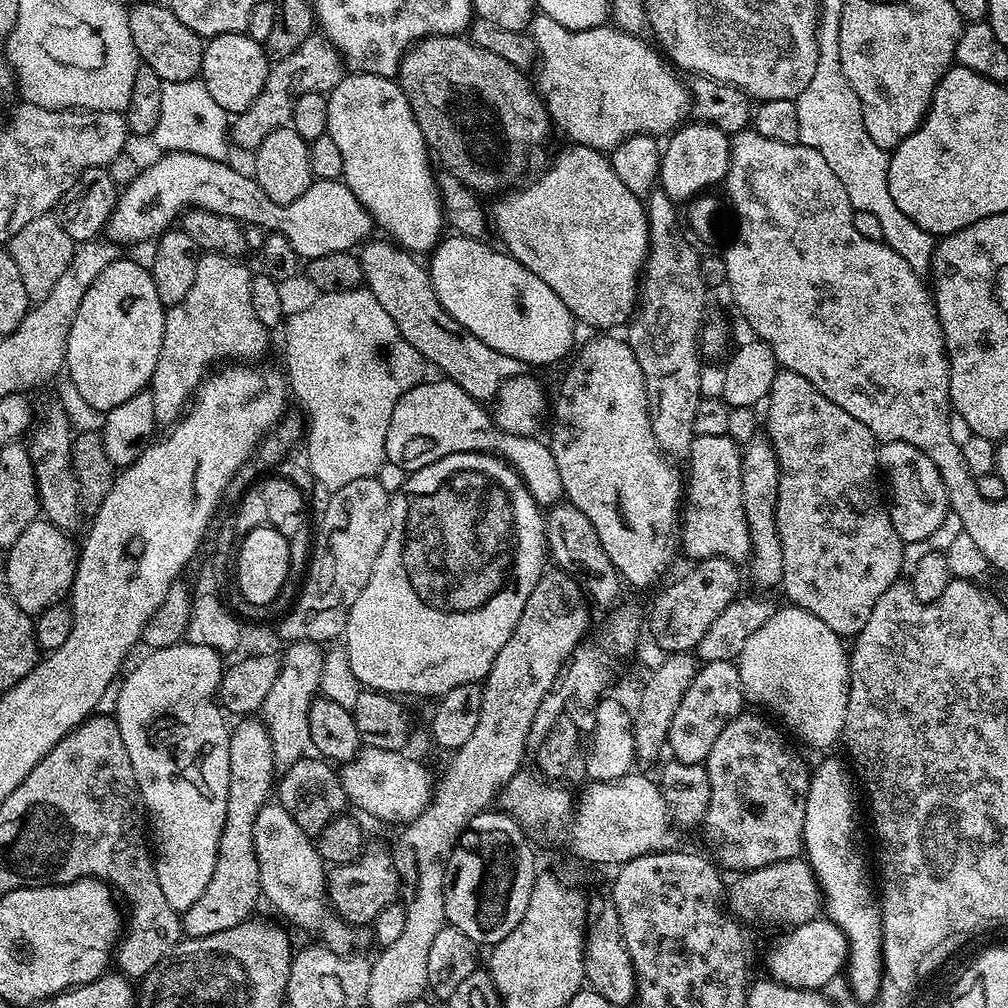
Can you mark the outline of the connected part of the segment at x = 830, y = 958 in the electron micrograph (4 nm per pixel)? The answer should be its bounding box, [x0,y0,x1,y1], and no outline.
[767,918,848,990]

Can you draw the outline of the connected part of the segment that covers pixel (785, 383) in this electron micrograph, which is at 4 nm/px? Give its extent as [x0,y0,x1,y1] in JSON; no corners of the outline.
[766,371,906,638]

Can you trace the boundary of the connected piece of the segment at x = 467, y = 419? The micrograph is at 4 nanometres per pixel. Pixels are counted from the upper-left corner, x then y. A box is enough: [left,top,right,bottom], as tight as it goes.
[386,379,564,506]

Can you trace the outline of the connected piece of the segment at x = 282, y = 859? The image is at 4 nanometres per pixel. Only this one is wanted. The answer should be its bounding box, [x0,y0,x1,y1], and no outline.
[254,802,357,950]

